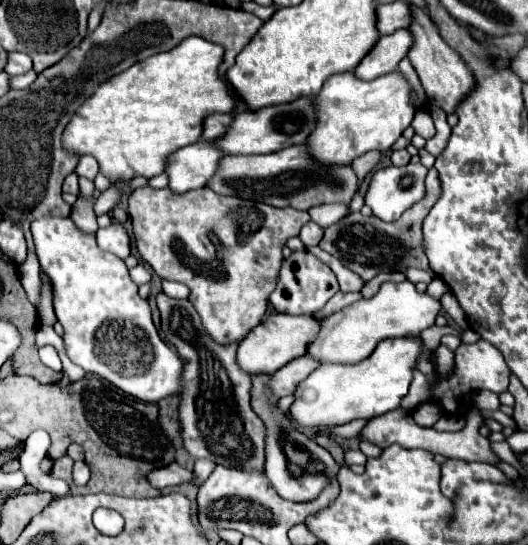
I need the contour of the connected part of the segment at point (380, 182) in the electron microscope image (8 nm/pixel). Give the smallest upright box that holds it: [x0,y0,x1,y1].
[366,163,428,221]

